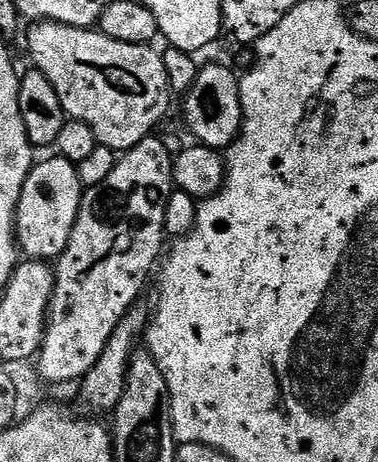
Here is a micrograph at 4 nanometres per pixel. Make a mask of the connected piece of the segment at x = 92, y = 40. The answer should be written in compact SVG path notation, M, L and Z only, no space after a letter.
M34 21L28 27L29 57L33 60L32 64L43 75L47 75L47 79L51 79L51 87L55 87L59 103L63 103L66 118L87 123L87 127L95 131L98 145L105 145L114 151L134 149L156 130L153 128L164 119L165 112L169 109L171 90L167 67L161 53L153 50L152 44L123 43L119 39L111 39L96 28L80 29L54 21Z

